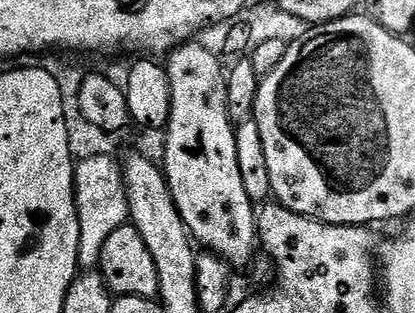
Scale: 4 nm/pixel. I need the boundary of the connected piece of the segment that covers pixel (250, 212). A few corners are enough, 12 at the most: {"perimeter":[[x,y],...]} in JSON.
{"perimeter":[[167,56],[162,170],[189,235],[236,268],[258,211],[221,56]]}

